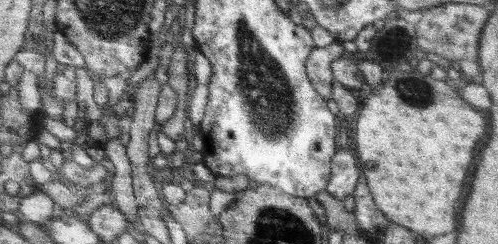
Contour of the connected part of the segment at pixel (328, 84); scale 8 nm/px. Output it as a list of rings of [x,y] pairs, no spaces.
[[[333,42],[329,46],[312,50],[305,63],[306,73],[310,76],[315,90],[331,104],[331,94],[334,92],[336,80],[331,70],[331,63],[340,58],[344,51],[339,42]]]

